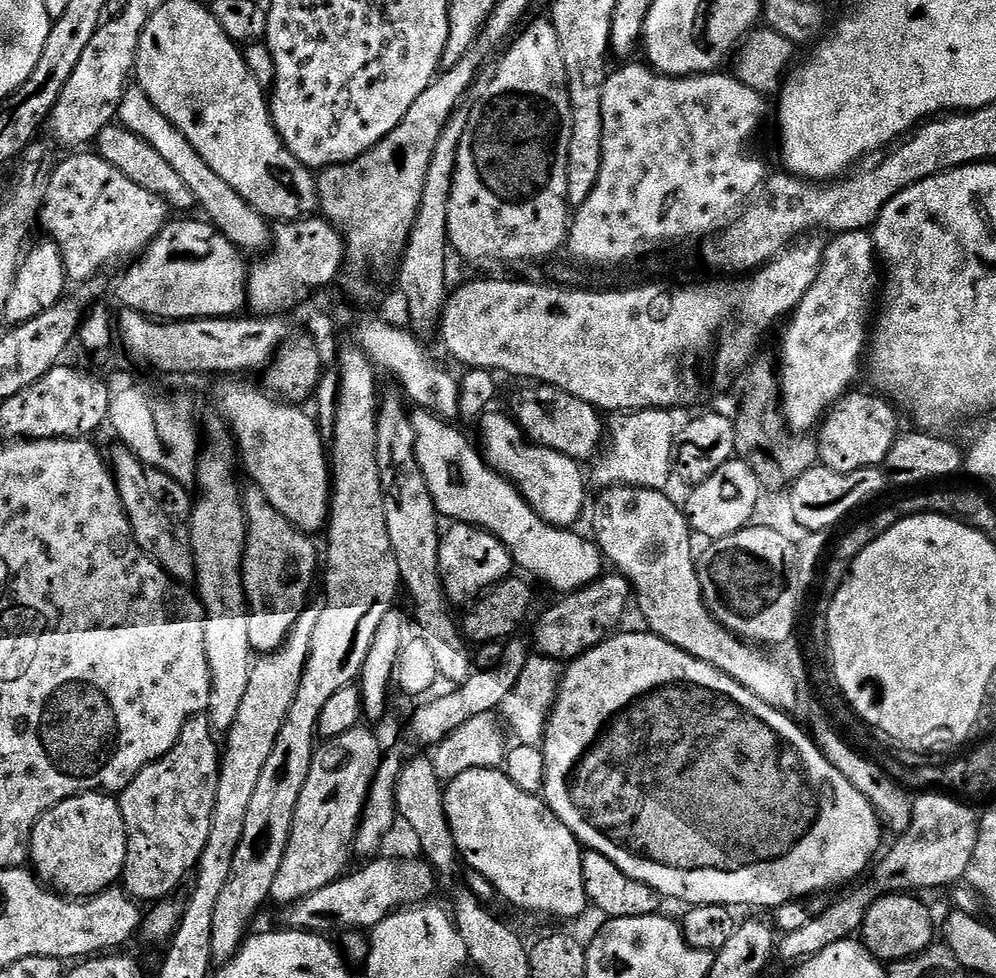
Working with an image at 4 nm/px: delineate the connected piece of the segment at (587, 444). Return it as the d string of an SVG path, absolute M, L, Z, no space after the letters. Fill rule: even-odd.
M537 383L525 388L528 389L516 400L514 419L528 440L543 448L557 451L558 454L568 455L572 460L595 461L601 451L600 443L603 440L605 443L606 440L606 422L604 426L605 417L600 409L590 406L590 402L582 402L582 398L574 398L574 394L566 394L566 390L549 384Z

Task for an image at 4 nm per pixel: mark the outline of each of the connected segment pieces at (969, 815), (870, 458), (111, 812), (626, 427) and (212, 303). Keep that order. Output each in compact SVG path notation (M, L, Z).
M928 790L920 795L924 796L917 795L912 801L910 826L897 839L900 841L888 853L883 853L884 861L875 865L876 877L872 885L860 888L842 897L837 904L825 907L823 914L802 926L802 930L787 933L778 944L779 959L781 956L784 960L803 962L828 946L834 946L834 942L855 937L863 929L870 906L882 896L908 894L916 890L912 888L944 888L947 884L956 886L967 877L978 842L980 821L977 813L972 813L965 801L936 790Z
M849 391L827 413L826 419L818 428L818 433L820 432L819 463L838 474L850 474L863 468L883 465L898 435L897 409L883 395L873 394L871 391L870 393L856 391Z
M82 792L79 796L72 796L54 805L36 821L30 845L30 864L41 884L51 886L69 898L87 898L105 892L123 877L127 853L128 831L119 799L103 792Z
M647 408L625 413L615 419L618 421L610 426L612 449L608 453L605 451L595 465L599 487L634 487L665 491L670 475L674 472L672 456L678 431L678 424L675 424L672 416L673 413L669 409Z
M200 220L169 222L159 236L144 249L131 265L132 269L120 280L120 300L129 312L141 312L157 320L206 320L232 318L248 303L248 268L241 249L236 248L211 223Z

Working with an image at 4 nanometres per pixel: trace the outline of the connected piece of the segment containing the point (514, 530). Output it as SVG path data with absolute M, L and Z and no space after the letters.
M423 410L413 411L410 419L416 435L418 466L422 466L426 486L430 486L441 517L449 516L449 521L491 532L506 545L517 569L529 572L524 573L529 577L537 576L557 594L576 592L601 578L606 561L599 547L571 527L556 527L542 519L511 480L488 464L477 445L452 428L456 426Z

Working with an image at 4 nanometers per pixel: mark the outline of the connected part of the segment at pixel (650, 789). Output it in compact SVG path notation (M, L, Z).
M647 630L616 635L609 635L595 648L581 653L567 665L558 685L556 703L552 705L542 743L545 760L542 799L587 851L610 858L610 862L614 862L622 874L650 886L661 897L681 900L684 906L749 904L752 908L775 910L791 900L824 894L820 892L862 875L868 863L870 868L872 855L881 851L880 817L870 802L858 790L854 790L854 786L850 786L850 782L846 782L846 778L838 774L834 766L830 766L815 739L809 733L807 736L791 715L760 701L750 690L712 664L696 660L661 636L653 636Z

